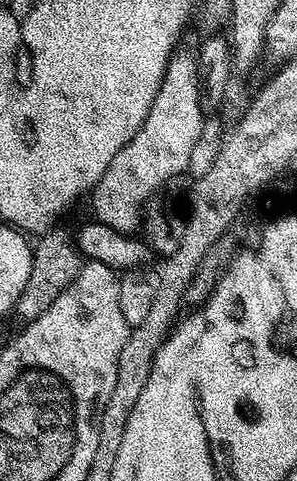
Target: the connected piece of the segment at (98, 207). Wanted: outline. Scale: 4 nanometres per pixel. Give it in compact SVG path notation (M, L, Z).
M178 48L174 52L172 59L169 60L169 66L163 77L163 83L155 95L155 103L151 111L147 111L147 119L139 131L111 159L107 171L99 179L99 183L91 190L93 197L92 216L98 221L102 221L107 227L111 227L120 233L130 235L136 234L143 225L143 214L145 206L152 197L157 196L165 184L172 177L182 176L186 172L185 168L193 161L193 152L197 149L197 144L201 141L201 132L205 129L205 113L203 108L203 94L201 92L201 76L197 70L197 53Z

